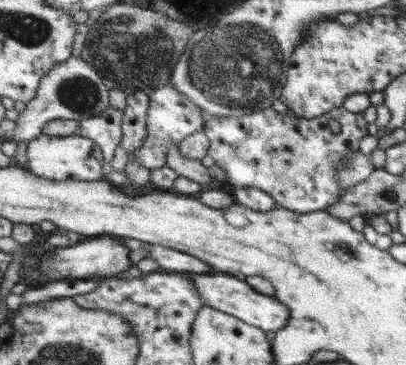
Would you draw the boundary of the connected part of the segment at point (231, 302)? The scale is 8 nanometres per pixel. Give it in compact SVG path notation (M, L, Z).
M192 274L192 278L197 282L201 295L205 299L205 306L214 306L216 309L224 310L226 313L242 318L250 325L258 326L266 331L279 331L284 328L290 320L290 309L275 296L259 293L252 285L236 276L230 275L210 275Z

